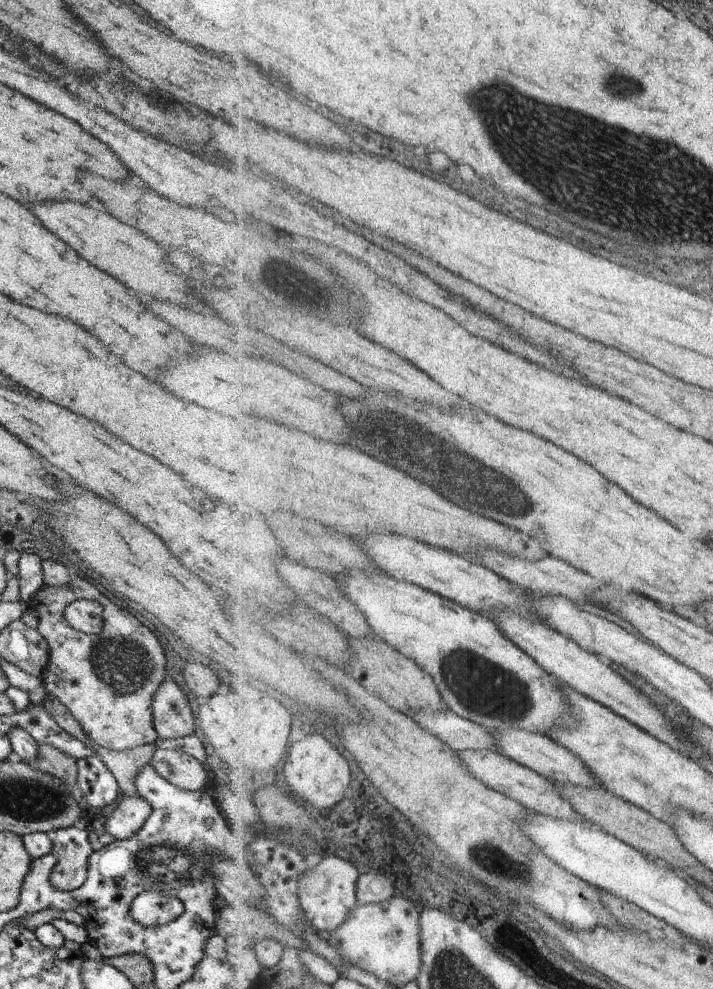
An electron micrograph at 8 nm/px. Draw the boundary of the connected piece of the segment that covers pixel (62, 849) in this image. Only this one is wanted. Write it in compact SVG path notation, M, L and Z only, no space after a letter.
M65 827L64 829L51 830L47 834L47 838L51 841L51 854L55 857L55 864L50 869L50 883L60 891L70 891L79 888L85 882L88 856L93 852L89 841L87 841L87 833L76 827Z

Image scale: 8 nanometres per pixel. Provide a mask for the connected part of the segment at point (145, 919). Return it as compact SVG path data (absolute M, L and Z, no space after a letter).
M145 889L137 895L128 910L130 917L141 926L156 927L175 920L183 912L183 905L166 892Z

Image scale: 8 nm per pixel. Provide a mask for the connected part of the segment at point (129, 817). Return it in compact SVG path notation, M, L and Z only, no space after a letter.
M123 795L106 819L104 828L117 840L128 839L141 828L151 811L151 805L142 796Z

